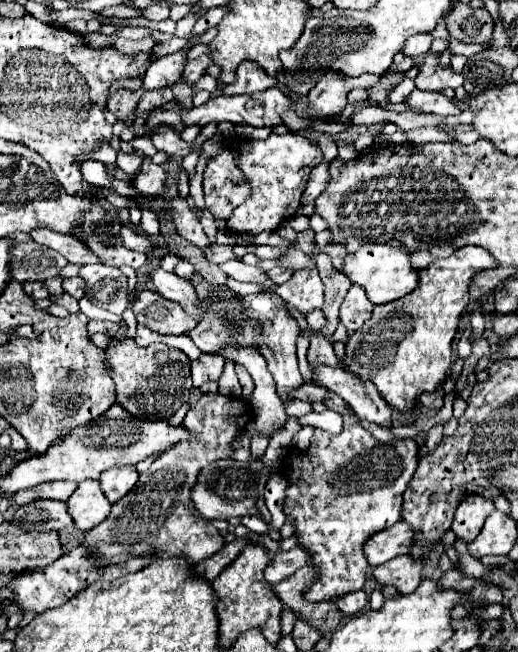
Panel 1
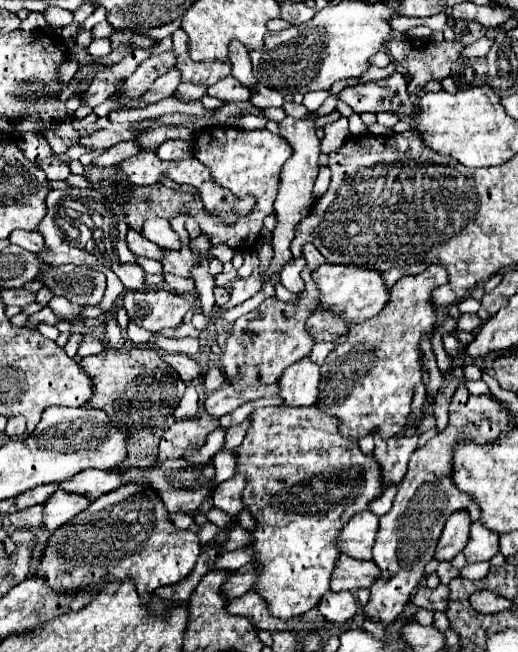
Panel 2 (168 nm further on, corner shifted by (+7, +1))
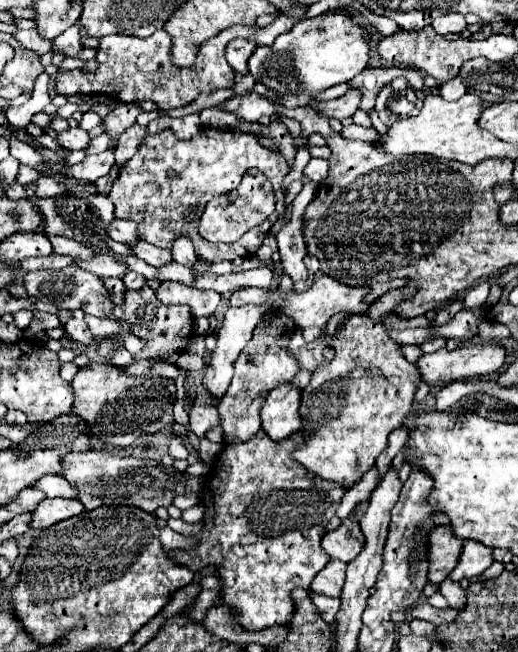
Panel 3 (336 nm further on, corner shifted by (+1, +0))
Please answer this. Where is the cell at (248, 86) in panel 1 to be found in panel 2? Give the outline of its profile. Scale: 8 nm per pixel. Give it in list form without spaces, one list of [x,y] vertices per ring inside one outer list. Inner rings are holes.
[[[232,41],[228,59],[232,63],[232,77],[234,79],[238,79],[244,87],[254,87],[258,83],[258,79],[252,73],[252,61],[248,57],[246,47],[242,47],[238,41]]]

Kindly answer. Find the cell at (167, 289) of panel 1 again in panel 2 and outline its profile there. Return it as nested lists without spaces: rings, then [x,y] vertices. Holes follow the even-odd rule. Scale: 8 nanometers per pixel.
[[[112,265],[112,271],[118,275],[118,279],[124,283],[126,289],[142,291],[146,285],[144,269],[140,265]]]

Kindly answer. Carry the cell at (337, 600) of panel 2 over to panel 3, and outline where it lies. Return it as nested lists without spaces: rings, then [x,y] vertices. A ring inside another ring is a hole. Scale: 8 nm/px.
[[[312,594],[312,604],[318,608],[324,622],[328,622],[328,624],[334,622],[334,618],[340,610],[340,598],[330,598],[324,594]]]

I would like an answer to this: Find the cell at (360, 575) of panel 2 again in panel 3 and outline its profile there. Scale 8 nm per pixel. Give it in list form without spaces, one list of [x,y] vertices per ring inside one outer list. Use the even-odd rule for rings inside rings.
[[[330,560],[328,568],[320,570],[320,574],[312,580],[312,592],[322,592],[326,596],[340,596],[346,576],[346,564],[340,560]]]

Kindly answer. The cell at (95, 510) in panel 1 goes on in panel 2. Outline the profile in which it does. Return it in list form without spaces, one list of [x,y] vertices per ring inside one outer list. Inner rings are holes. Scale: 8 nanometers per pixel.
[[[58,489],[58,493],[54,493],[54,497],[50,497],[44,505],[44,525],[50,531],[60,529],[62,525],[66,525],[66,521],[82,513],[90,503],[92,501],[80,497],[80,493],[66,493]]]

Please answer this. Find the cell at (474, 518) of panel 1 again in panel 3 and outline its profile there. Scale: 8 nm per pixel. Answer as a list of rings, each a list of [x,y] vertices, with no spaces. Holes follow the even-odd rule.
[[[436,526],[434,530],[430,530],[428,536],[430,536],[428,582],[440,584],[456,566],[460,548],[462,548],[462,540],[456,538],[448,526]]]

